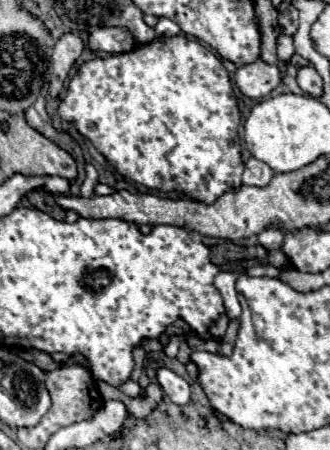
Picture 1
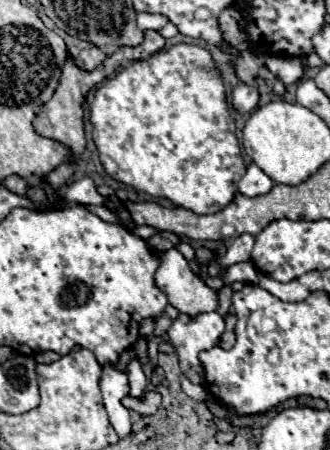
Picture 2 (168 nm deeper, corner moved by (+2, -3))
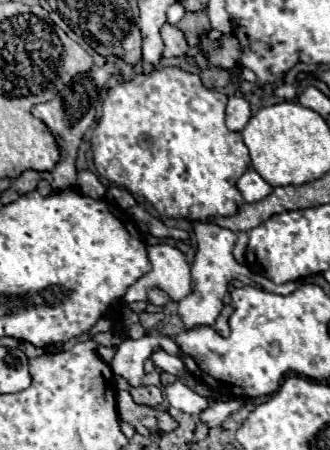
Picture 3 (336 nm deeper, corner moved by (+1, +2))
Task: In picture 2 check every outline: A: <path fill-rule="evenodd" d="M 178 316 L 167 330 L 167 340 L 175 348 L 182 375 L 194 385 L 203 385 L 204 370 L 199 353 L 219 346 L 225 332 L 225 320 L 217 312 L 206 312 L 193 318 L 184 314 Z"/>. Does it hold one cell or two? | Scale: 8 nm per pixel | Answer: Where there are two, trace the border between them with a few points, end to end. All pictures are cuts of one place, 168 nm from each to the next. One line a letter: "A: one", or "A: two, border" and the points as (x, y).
A: one

